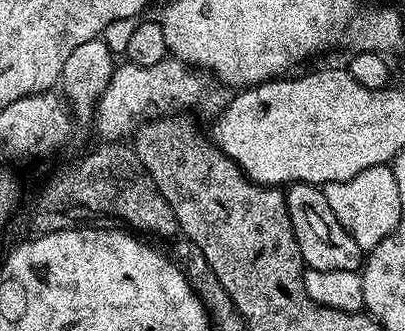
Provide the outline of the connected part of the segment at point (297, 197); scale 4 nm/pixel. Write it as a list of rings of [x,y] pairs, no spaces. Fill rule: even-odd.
[[[290,184],[285,192],[285,201],[306,269],[356,272],[362,267],[363,249],[359,242],[355,242],[355,238],[351,238],[351,234],[347,234],[339,218],[335,218],[331,206],[327,206],[324,187],[316,184]]]

